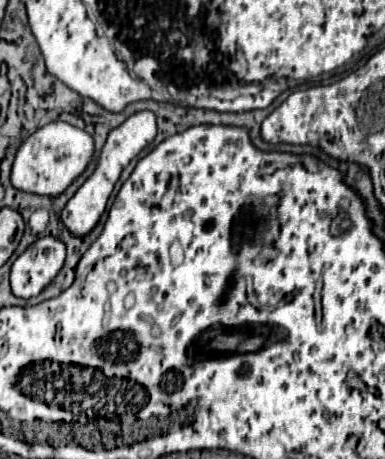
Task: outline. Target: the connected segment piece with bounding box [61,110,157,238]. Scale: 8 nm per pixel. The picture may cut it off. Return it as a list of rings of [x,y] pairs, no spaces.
[[[143,110],[143,112],[137,112],[137,114],[129,116],[121,126],[117,126],[117,128],[109,134],[109,138],[107,138],[107,142],[105,142],[105,146],[103,146],[103,152],[101,152],[101,158],[99,158],[99,164],[97,164],[93,176],[77,190],[77,194],[67,202],[67,206],[65,206],[63,214],[61,214],[61,220],[63,220],[65,228],[67,228],[73,236],[83,238],[83,236],[87,236],[87,234],[95,228],[95,224],[99,222],[101,214],[105,212],[107,200],[109,200],[109,196],[111,196],[111,192],[113,192],[113,188],[115,188],[115,184],[117,184],[117,180],[119,180],[119,176],[121,176],[121,172],[123,172],[123,168],[125,168],[145,146],[149,146],[149,144],[155,140],[155,136],[157,136],[155,114],[149,112],[149,110]]]

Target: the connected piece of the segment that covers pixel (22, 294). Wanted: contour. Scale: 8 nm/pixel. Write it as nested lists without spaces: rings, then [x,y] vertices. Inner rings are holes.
[[[45,236],[31,244],[11,268],[11,290],[15,296],[29,300],[59,274],[65,262],[65,244],[59,238]]]

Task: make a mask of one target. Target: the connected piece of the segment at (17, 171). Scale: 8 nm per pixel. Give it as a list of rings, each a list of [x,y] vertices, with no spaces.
[[[51,122],[31,134],[19,148],[13,170],[11,170],[11,184],[17,190],[57,198],[61,196],[69,184],[79,178],[85,168],[89,166],[95,152],[93,136],[81,128],[75,128],[67,122]]]

